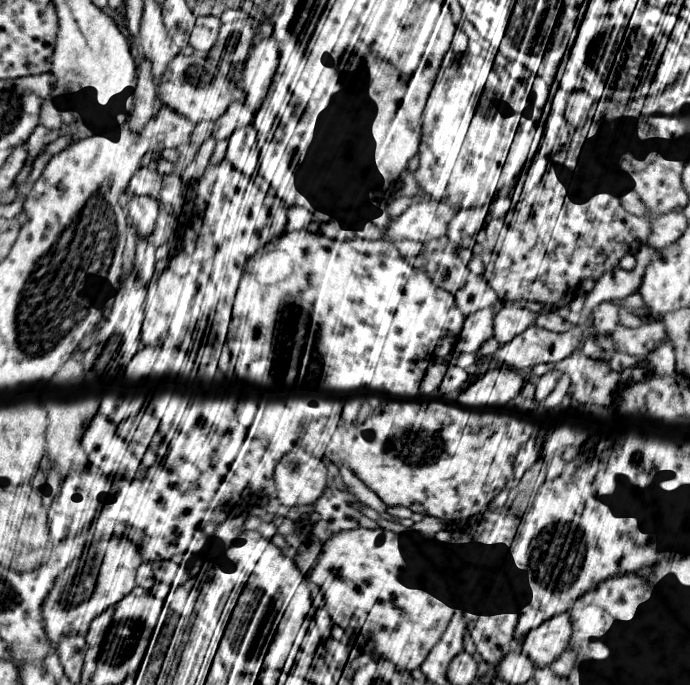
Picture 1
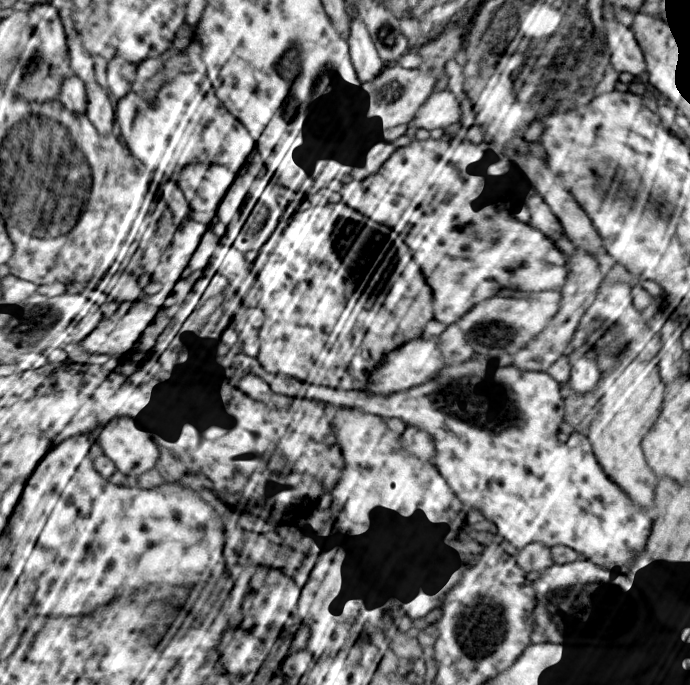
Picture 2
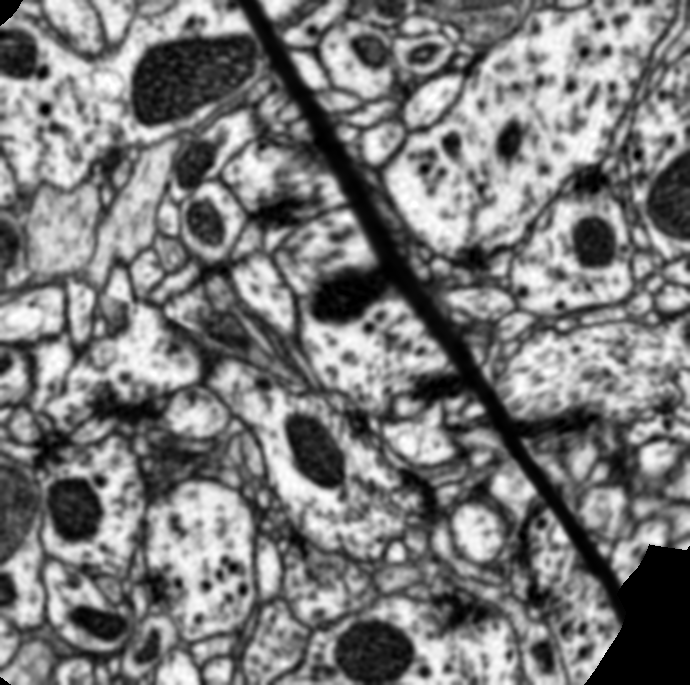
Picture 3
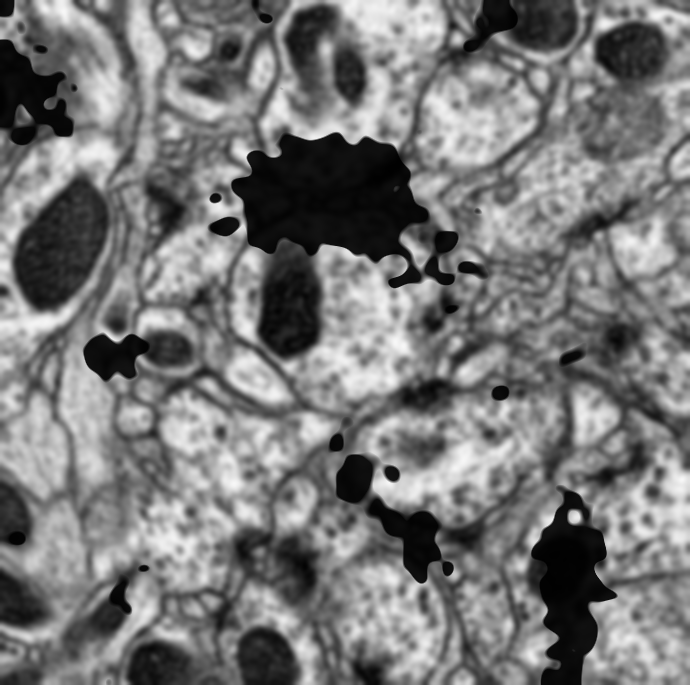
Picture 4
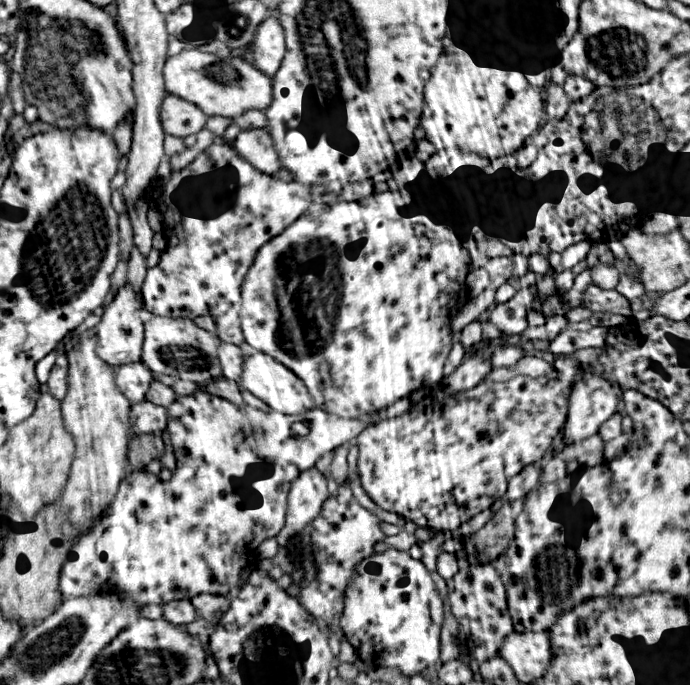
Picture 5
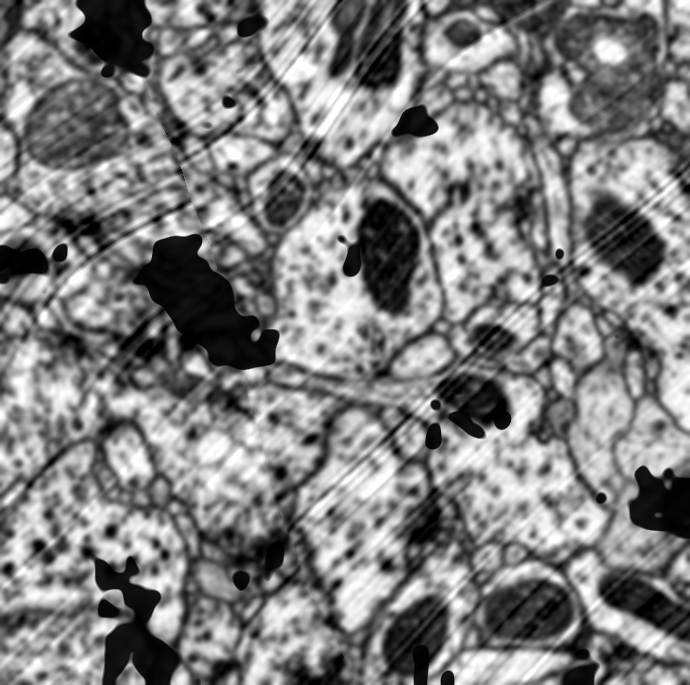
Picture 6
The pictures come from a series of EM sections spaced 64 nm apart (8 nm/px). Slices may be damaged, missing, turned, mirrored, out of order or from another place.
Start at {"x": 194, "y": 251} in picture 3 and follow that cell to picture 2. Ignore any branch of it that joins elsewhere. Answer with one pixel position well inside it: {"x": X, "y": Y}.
{"x": 499, "y": 328}

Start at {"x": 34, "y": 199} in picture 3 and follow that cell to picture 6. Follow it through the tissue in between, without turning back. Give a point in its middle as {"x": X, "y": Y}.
{"x": 655, "y": 447}

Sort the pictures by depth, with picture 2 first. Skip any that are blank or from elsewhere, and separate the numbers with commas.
2, 6, 5, 4, 1, 3

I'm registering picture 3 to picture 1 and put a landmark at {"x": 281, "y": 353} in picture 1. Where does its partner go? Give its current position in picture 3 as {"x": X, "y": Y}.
{"x": 341, "y": 278}

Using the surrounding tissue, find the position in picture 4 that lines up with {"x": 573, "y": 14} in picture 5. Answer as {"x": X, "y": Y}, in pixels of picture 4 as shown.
{"x": 583, "y": 15}

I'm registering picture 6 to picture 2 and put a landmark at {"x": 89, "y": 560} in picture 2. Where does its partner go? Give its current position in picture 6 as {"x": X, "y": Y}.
{"x": 75, "y": 563}

